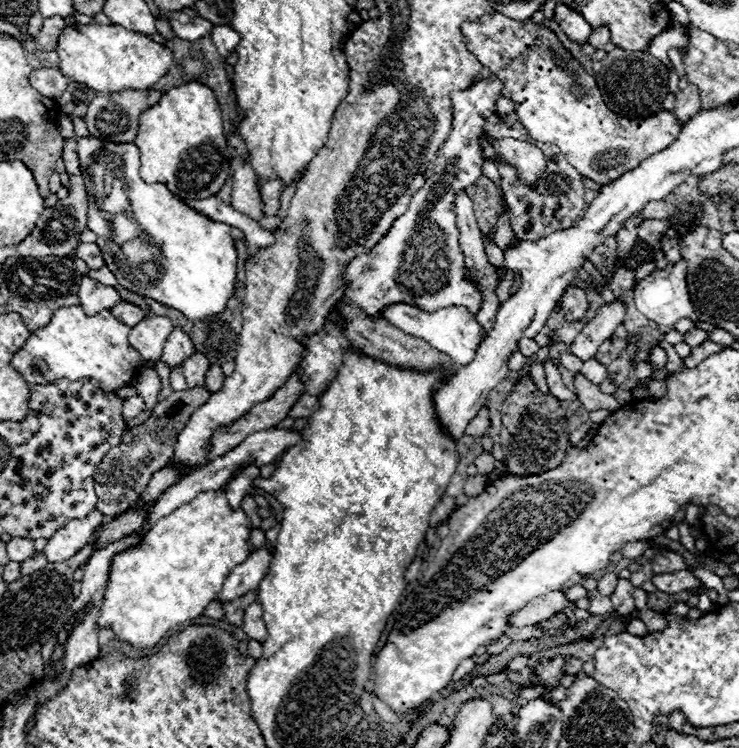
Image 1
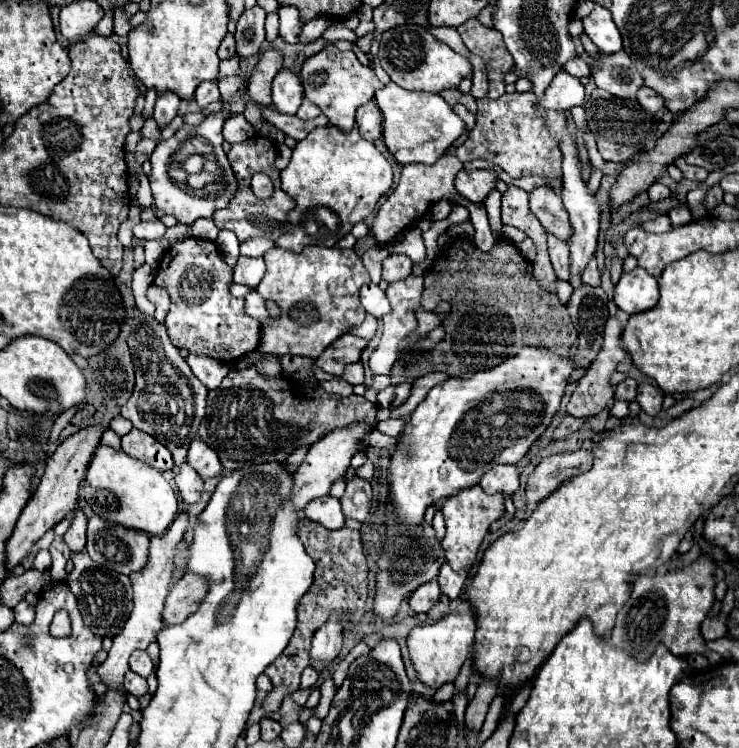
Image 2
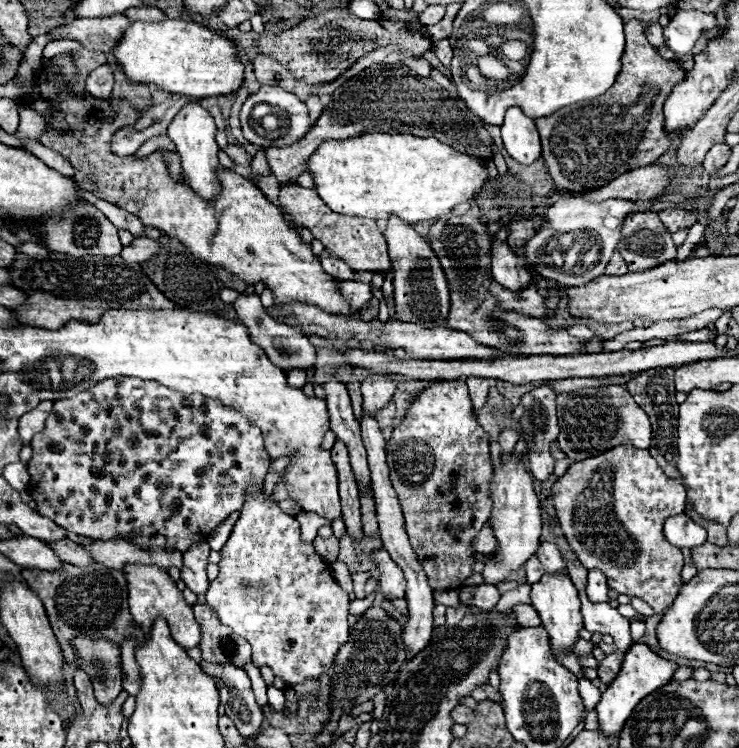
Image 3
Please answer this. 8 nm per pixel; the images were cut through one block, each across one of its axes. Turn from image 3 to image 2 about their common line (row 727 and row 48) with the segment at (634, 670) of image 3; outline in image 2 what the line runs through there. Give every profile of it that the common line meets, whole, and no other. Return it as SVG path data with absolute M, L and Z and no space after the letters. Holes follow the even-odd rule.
M596 4L596 8L590 12L590 16L582 20L582 24L584 24L584 32L600 48L600 52L614 54L622 50L622 36L616 24L612 22L612 14L604 6Z

